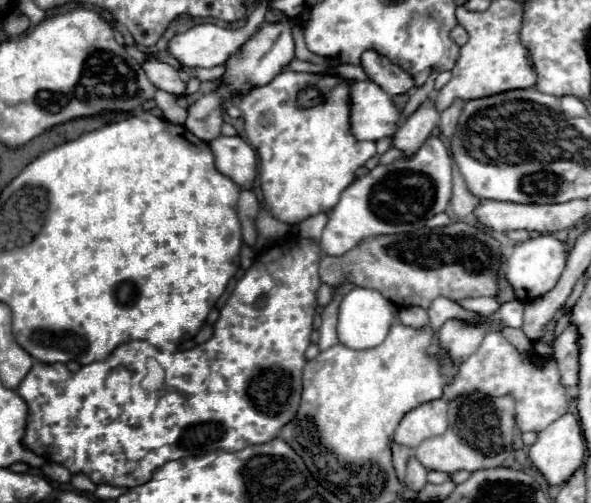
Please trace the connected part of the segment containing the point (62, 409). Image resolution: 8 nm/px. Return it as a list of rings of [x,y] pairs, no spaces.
[[[297,239],[295,241],[295,249],[291,247],[271,247],[267,249],[269,257],[261,257],[257,259],[247,273],[243,275],[243,279],[237,281],[229,301],[225,303],[225,307],[219,313],[219,319],[213,327],[213,337],[193,349],[187,351],[177,351],[177,353],[161,353],[157,347],[149,345],[147,341],[127,341],[123,345],[119,345],[105,361],[97,361],[91,365],[81,367],[79,371],[69,371],[67,365],[63,363],[41,363],[35,361],[31,371],[27,373],[27,377],[21,381],[21,385],[17,387],[19,397],[25,399],[29,413],[27,413],[27,427],[25,427],[25,437],[23,437],[23,445],[27,449],[31,449],[33,453],[41,455],[45,461],[51,463],[59,463],[63,467],[67,467],[71,473],[83,473],[87,475],[95,485],[99,483],[107,483],[107,485],[115,485],[115,487],[131,487],[131,485],[143,485],[151,479],[153,471],[163,467],[167,461],[173,459],[181,459],[181,457],[189,457],[189,455],[201,455],[213,449],[223,449],[223,451],[239,451],[245,449],[247,445],[255,445],[255,443],[267,443],[271,439],[275,439],[281,431],[281,427],[285,423],[289,423],[299,407],[299,399],[301,399],[301,371],[305,365],[305,349],[309,347],[309,337],[313,331],[313,317],[317,311],[317,299],[315,293],[321,285],[319,279],[319,259],[321,259],[321,247],[317,241],[313,239]]]

